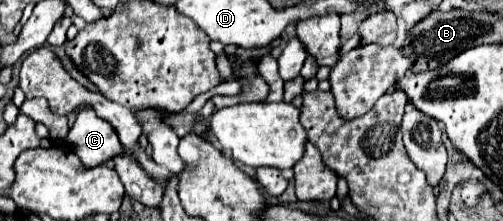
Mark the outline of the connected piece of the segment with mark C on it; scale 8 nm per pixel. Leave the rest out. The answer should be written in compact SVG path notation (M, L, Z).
M91 107L79 111L77 121L67 135L67 143L87 167L101 165L121 151L121 141L115 129L105 119L97 117Z

